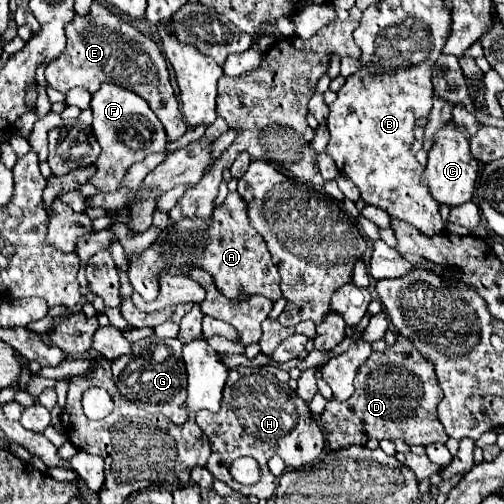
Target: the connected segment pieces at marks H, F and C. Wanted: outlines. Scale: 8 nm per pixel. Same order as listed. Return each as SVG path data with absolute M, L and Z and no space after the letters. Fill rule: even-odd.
M239 367L237 371L241 375L239 407L235 407L235 403L231 401L233 407L229 407L229 409L223 407L217 415L203 411L195 419L211 443L211 457L205 467L219 481L227 483L231 489L235 489L243 495L255 495L261 501L267 501L273 497L275 487L277 487L275 475L267 469L267 461L273 455L279 455L279 457L283 457L283 461L289 469L305 467L321 455L321 451L325 447L325 439L323 439L323 431L321 431L317 419L311 415L307 403L301 401L301 397L287 383L281 383L265 367L257 367L257 369ZM243 455L255 457L261 465L261 481L257 485L235 483L229 475L231 461L235 461L237 457L243 457Z
M103 83L101 89L93 95L91 111L93 111L93 133L103 149L97 163L95 163L97 173L95 173L95 177L91 177L91 183L97 189L101 189L103 193L111 193L111 191L117 191L121 187L123 177L127 173L127 167L131 167L137 161L143 161L149 153L165 151L167 135L165 135L161 121L149 109L147 101L143 101L133 91L111 85L111 83ZM121 133L137 139L137 143L139 143L137 149L131 149L129 145L125 145L121 139Z
M451 123L445 129L437 131L435 145L429 151L429 163L423 171L423 185L429 187L431 197L437 203L443 203L449 207L457 207L471 201L475 181L477 181L477 171L479 171L479 163L471 157L467 133L461 129L455 129Z

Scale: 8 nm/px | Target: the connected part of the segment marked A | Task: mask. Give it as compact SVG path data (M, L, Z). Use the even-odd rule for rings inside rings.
M229 193L225 203L221 207L215 207L209 227L205 227L201 219L179 221L163 229L151 249L127 259L131 285L145 301L153 301L157 297L159 273L189 275L195 267L211 273L221 293L231 299L265 295L267 299L277 301L281 297L279 271L271 259L271 253L267 251L263 237L251 227L247 219L247 205L239 197L239 193Z

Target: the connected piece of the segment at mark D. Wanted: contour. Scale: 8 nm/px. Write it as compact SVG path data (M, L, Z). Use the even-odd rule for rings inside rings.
M397 337L393 345L387 345L381 353L371 353L371 357L361 365L355 377L355 393L347 401L327 401L321 415L323 429L327 433L327 443L331 449L341 449L349 445L365 445L369 437L375 439L405 439L407 445L429 445L445 443L447 433L437 417L437 405L443 391L437 383L433 363L421 357L419 349L405 337Z

